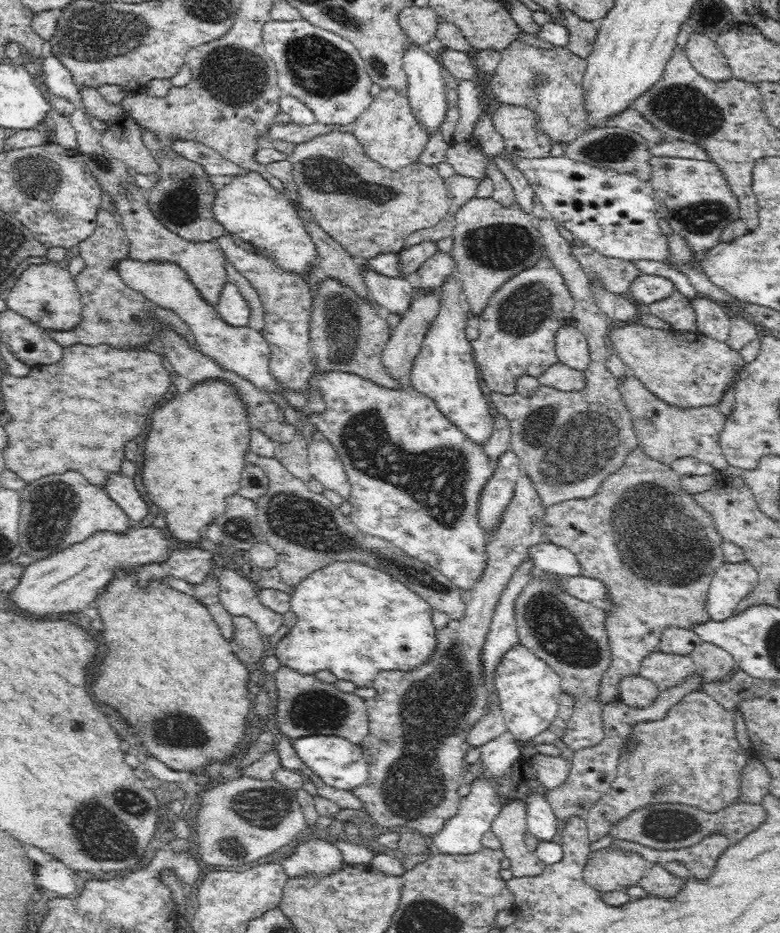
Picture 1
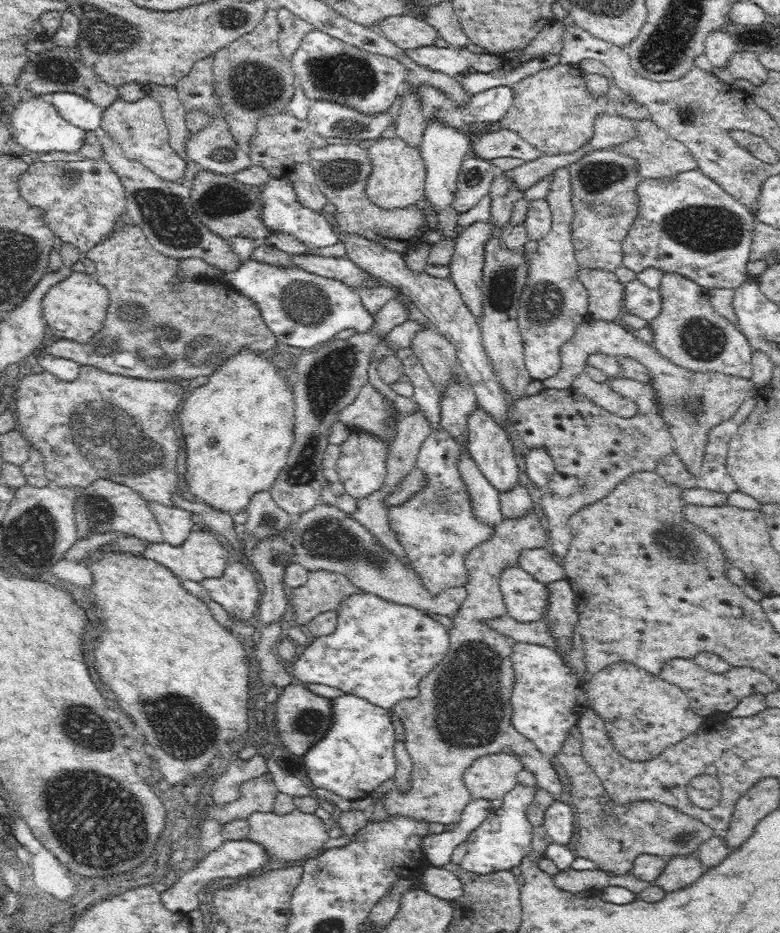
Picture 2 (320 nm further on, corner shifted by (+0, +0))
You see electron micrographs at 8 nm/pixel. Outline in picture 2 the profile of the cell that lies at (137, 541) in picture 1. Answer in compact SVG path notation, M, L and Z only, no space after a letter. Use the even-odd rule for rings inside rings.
M194 530L182 546L170 546L170 544L150 544L144 552L146 558L155 560L168 567L179 579L183 581L196 581L201 583L209 578L222 576L225 572L225 564L230 562L230 552L226 550L220 540L216 539L209 531Z

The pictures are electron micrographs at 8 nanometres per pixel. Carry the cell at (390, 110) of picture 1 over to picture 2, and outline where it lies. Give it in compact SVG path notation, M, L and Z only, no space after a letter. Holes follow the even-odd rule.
M400 137L378 140L367 155L371 160L370 174L365 184L368 198L385 210L416 205L425 198L426 167L421 152Z

